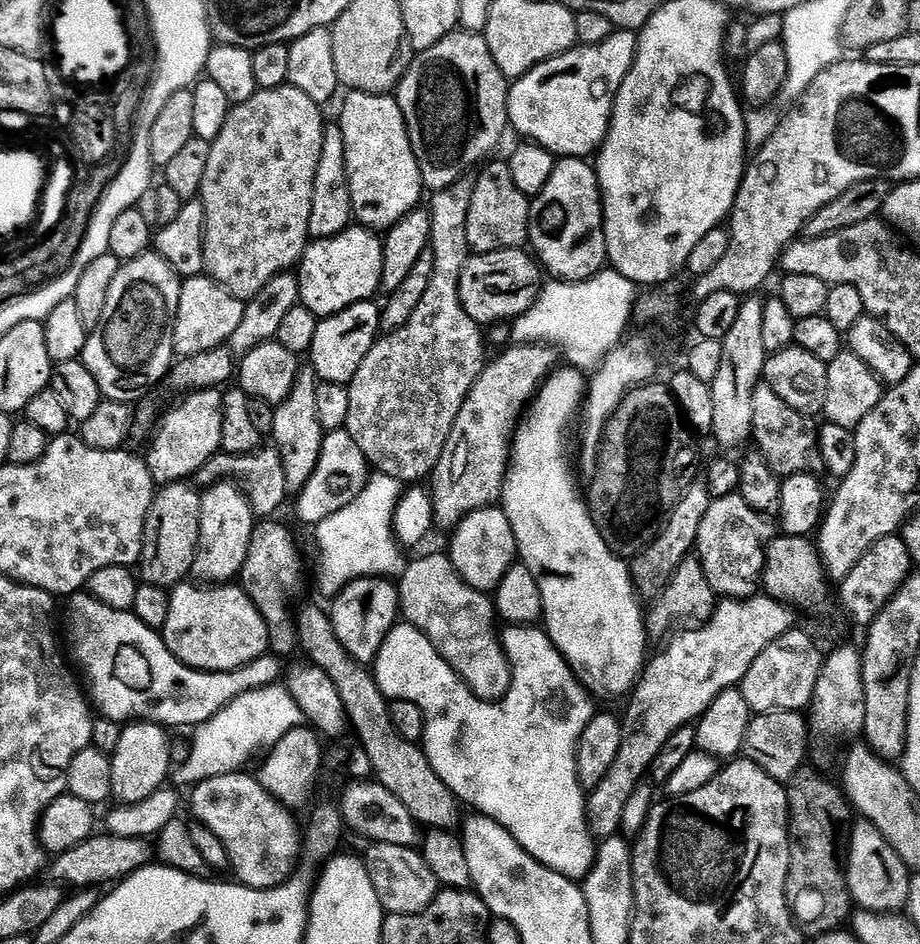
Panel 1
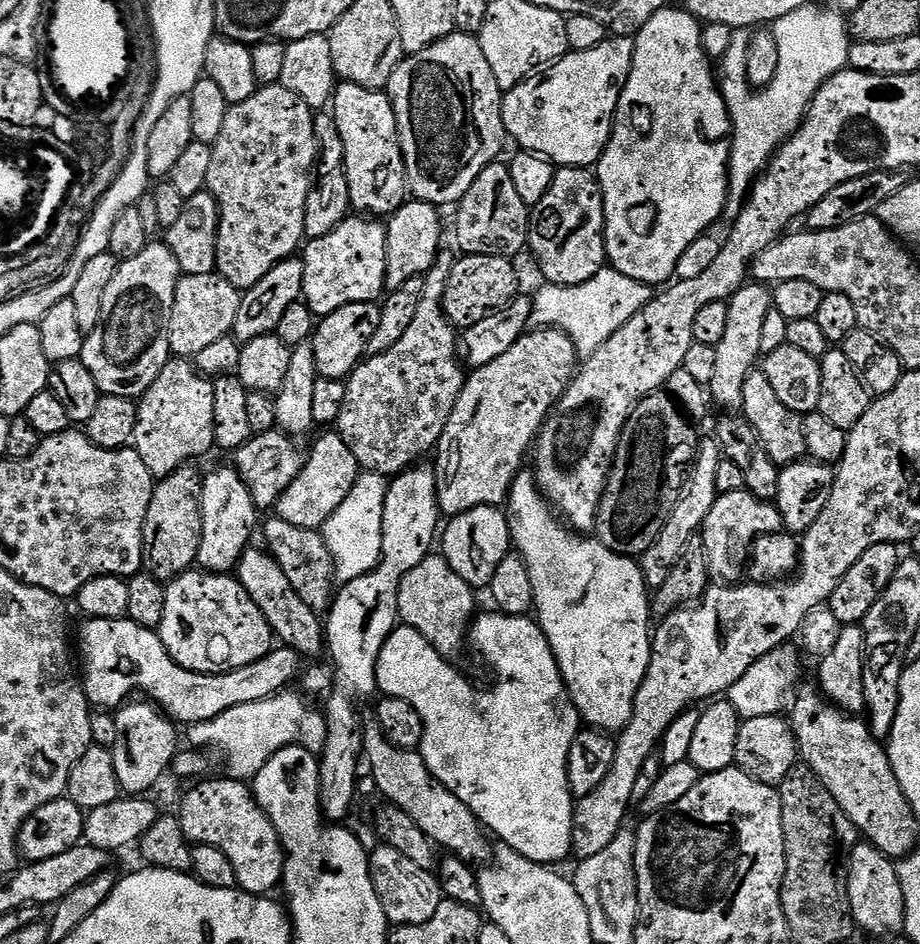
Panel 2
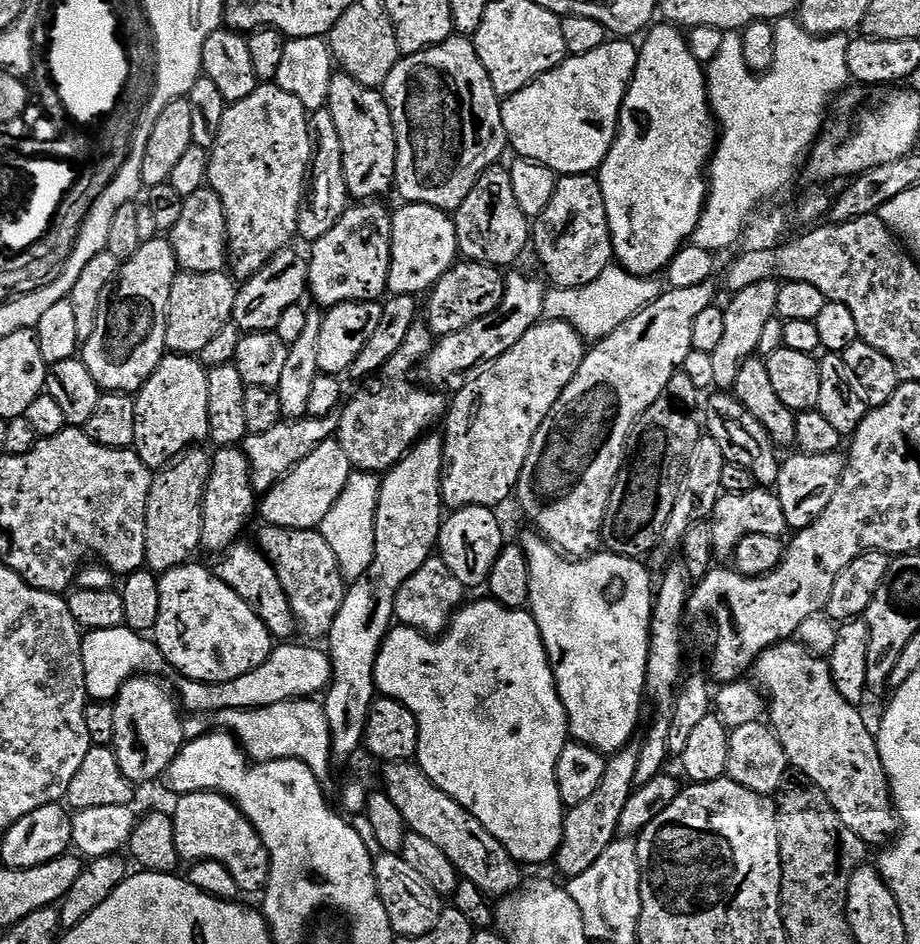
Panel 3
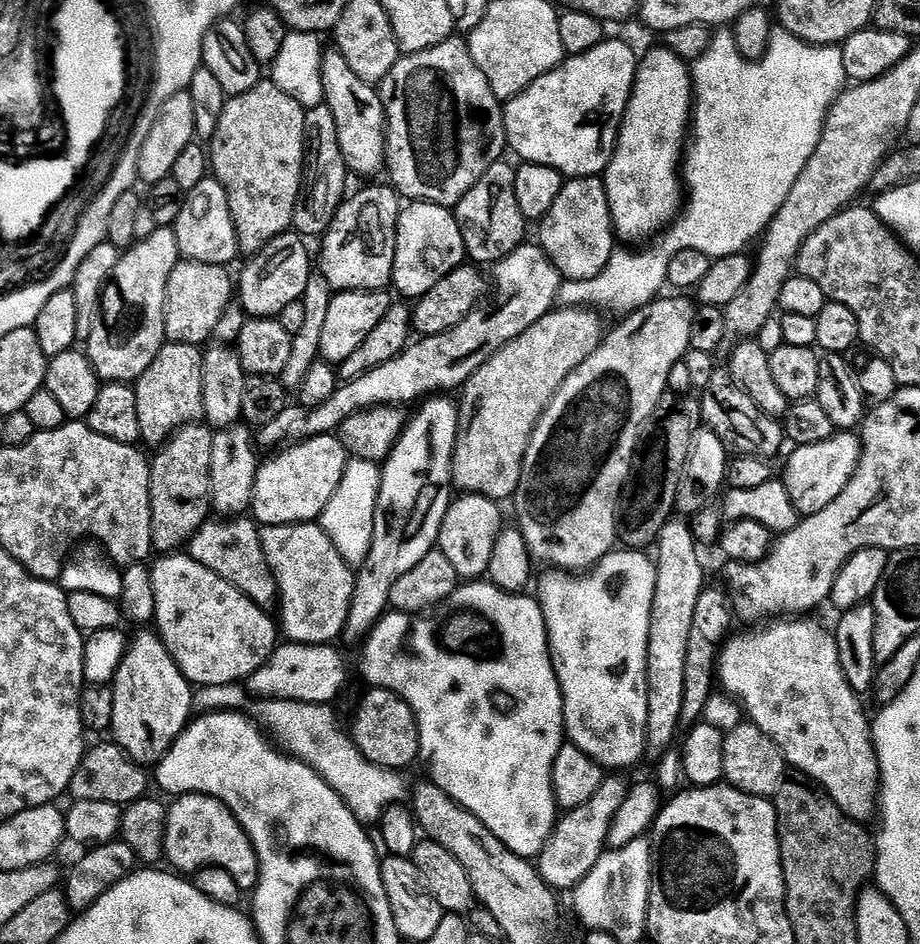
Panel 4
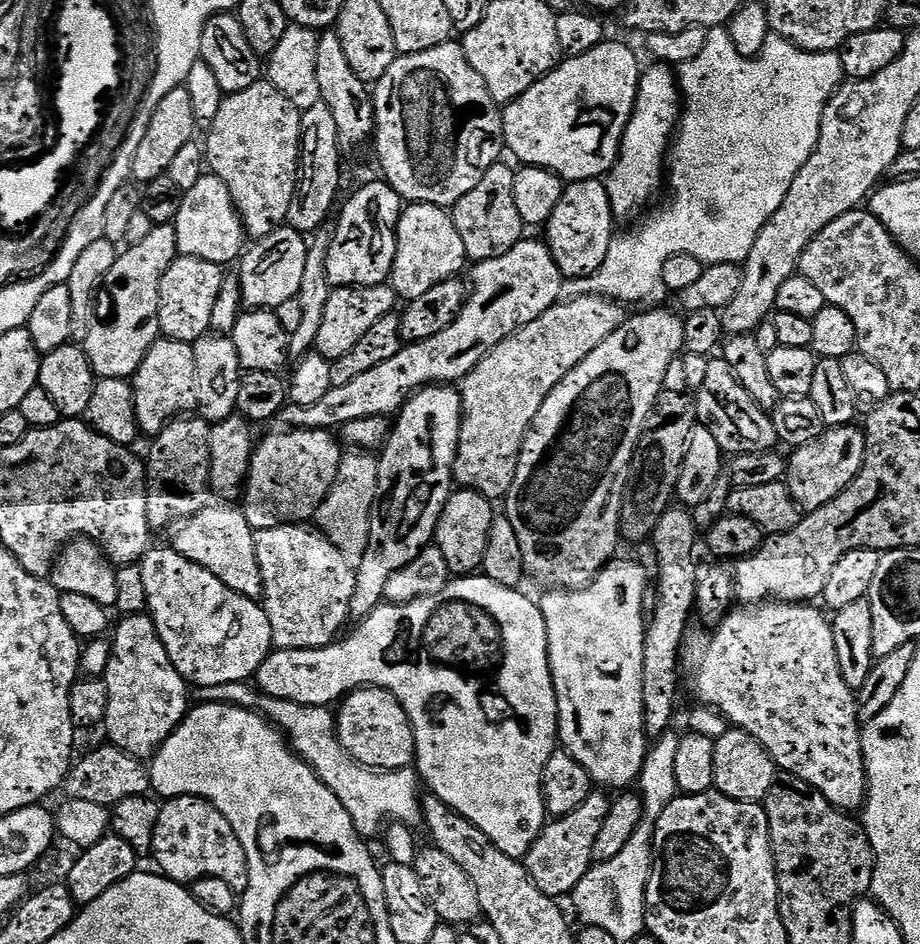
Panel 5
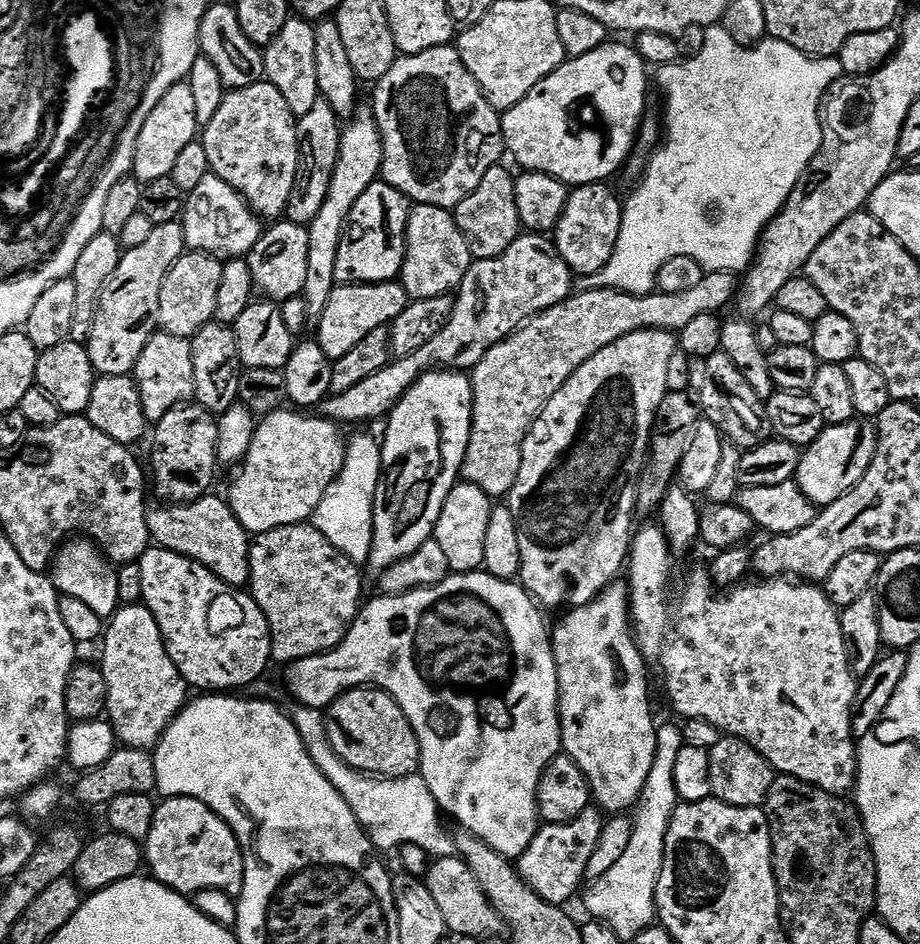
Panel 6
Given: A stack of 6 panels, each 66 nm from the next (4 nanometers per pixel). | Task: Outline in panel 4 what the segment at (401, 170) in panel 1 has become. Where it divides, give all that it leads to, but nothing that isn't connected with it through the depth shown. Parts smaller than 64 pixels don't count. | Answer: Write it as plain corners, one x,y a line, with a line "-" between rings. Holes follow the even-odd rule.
335,50
325,51
322,62
322,86
324,87
324,99
330,114
334,114
334,122
338,126
338,146
342,150
349,173
353,177
376,176
379,172
383,173
388,155
388,133
384,118
384,104
380,100
379,91
373,85
362,82
362,78
358,78
358,74
350,70
346,58
342,58
342,54

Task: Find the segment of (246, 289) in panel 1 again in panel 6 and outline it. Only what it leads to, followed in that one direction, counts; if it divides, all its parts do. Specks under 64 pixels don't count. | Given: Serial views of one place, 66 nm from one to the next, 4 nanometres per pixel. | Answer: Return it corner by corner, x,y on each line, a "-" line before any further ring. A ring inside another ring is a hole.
259,82
225,91
222,106
218,106
218,114
214,114
214,118
203,125
202,143
211,175
229,184
261,221
276,222
287,213
290,194
300,174
302,153
297,117
293,116
290,106
286,106
286,98
282,98
276,87
267,82

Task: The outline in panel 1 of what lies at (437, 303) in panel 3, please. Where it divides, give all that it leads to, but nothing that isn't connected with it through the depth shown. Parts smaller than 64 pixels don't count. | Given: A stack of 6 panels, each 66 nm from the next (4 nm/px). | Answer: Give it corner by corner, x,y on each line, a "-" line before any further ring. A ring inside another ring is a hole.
524,248
472,254
460,275
460,302
478,325
498,326
511,322
530,310
536,301
542,287
540,276
542,272
537,261

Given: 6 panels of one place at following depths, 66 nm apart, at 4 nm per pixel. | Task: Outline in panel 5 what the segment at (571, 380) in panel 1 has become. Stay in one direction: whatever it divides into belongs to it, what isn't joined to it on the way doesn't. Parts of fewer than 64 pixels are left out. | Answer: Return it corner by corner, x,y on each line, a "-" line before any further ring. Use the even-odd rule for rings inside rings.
613,559
599,574
594,577
586,588
573,588
571,590
548,590
544,597
539,597
538,603
548,635
548,661
552,671
552,681
558,702
558,718
560,719
559,743
572,755
575,760
582,762
582,766
591,774
597,785
616,790
628,790
639,781
641,772
644,771
644,759
648,757
650,737
644,731
644,703
642,702
642,670
644,669
644,633
646,631
646,610
644,614
644,595
650,592
650,572
632,560

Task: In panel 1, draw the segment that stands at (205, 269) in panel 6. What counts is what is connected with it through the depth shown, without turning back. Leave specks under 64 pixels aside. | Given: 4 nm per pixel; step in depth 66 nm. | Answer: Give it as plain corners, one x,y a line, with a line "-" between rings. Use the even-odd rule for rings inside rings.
206,274
187,277
180,286
176,320
172,324
175,355
183,358
225,347
242,322
244,305
245,301
230,294
230,290
226,290

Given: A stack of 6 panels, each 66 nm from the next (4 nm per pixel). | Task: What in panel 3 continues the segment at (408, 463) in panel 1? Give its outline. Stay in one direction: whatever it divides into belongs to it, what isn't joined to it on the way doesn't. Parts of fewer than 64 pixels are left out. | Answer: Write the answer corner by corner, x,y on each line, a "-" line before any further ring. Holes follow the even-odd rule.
417,322
406,334
406,342
402,342
402,350
390,358
390,362
382,369
383,375
388,375
390,379
385,384
380,384
377,388
372,388
369,392
360,392
352,401
343,405
340,412
340,428
336,431
335,439
339,440
342,450
346,450
346,458
350,458
353,469
361,472
374,472
377,474
387,473
389,468
393,468
406,453
413,448
416,443
429,430
441,423
446,416
446,400
443,400
431,387
419,388
416,384
411,384
408,380
400,380
412,367
419,365
424,357
432,350
434,343
434,333
427,323

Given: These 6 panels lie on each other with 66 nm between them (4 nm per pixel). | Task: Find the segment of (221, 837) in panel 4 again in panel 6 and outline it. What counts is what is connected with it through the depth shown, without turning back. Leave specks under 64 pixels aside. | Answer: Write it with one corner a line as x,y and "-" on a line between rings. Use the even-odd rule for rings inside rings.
169,796
156,804
154,820
150,822
148,836
142,841
142,851
151,879
164,884
170,890
191,898
198,890
222,890
227,896
239,897
244,881
244,854
230,826
210,806
189,796

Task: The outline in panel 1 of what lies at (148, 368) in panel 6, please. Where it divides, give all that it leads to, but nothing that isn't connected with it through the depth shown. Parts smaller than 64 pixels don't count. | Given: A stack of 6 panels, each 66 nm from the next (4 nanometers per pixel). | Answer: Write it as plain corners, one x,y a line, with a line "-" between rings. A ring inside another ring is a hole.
204,388
201,392
187,393
181,400
184,401
181,404
174,405
161,420
159,417
158,423
151,433
151,435
153,434
152,445
148,448
146,463
152,475
152,481
157,486
191,481
196,472
202,470
202,466
206,466
206,462
210,462
221,451
222,414
224,413
223,395
217,389

